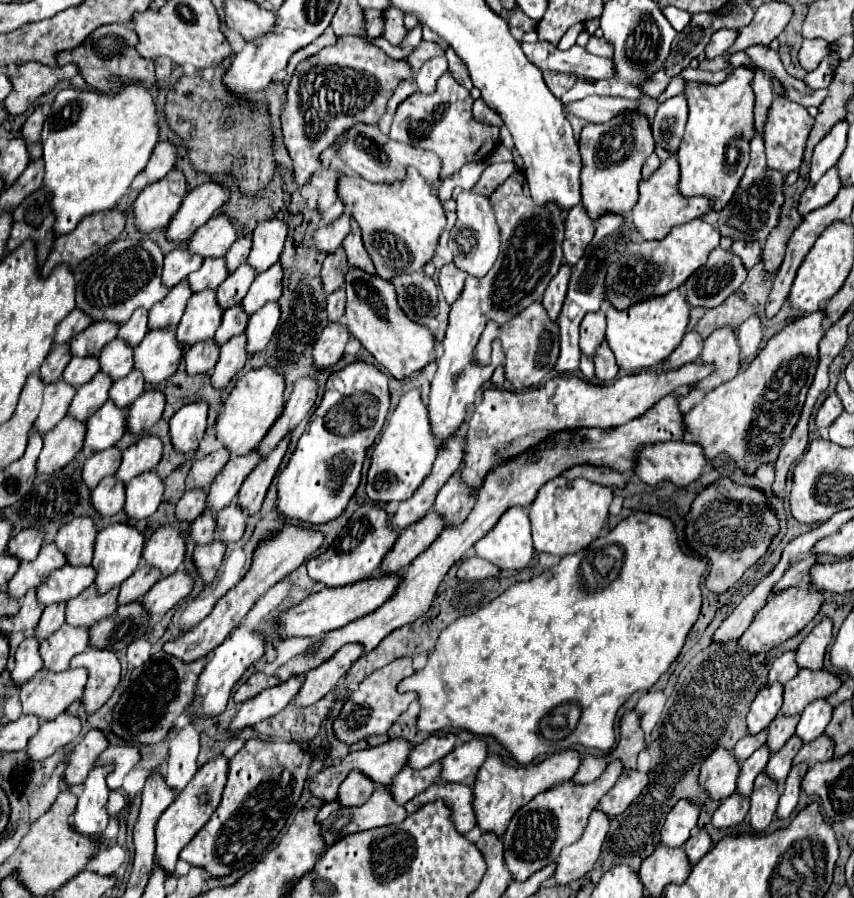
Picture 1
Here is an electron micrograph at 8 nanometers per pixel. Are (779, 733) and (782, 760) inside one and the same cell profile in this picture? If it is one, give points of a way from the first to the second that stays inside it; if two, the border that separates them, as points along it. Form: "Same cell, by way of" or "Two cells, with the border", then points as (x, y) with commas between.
Two cells, with the border (771, 755), (781, 750), (782, 746), (795, 735)

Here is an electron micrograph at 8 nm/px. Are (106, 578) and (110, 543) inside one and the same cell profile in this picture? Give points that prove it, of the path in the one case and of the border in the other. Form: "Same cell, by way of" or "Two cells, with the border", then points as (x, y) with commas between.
Same cell, by way of (106, 561)

